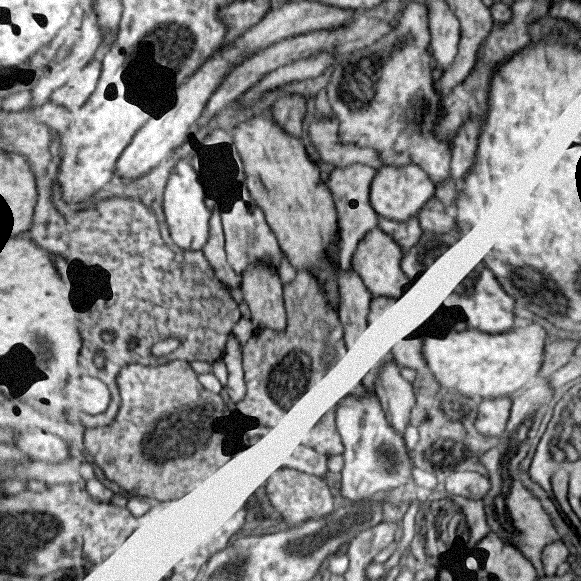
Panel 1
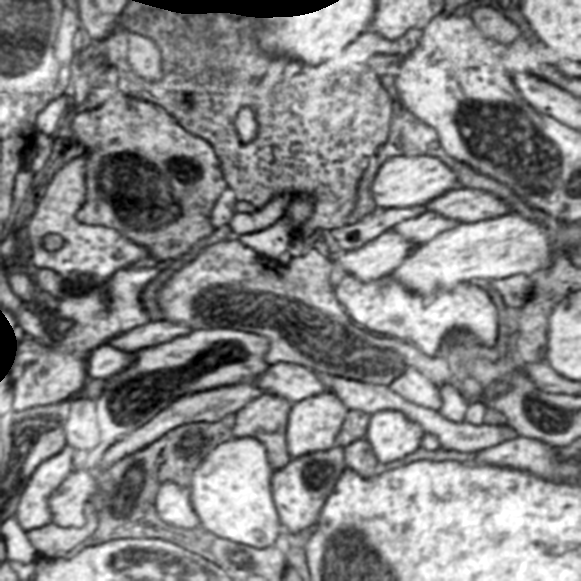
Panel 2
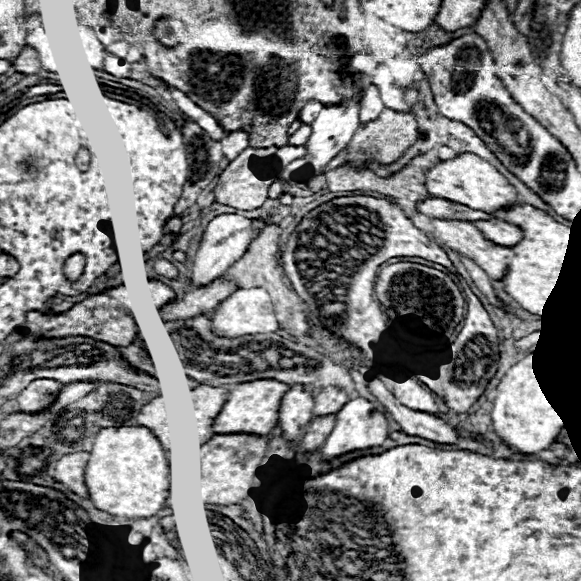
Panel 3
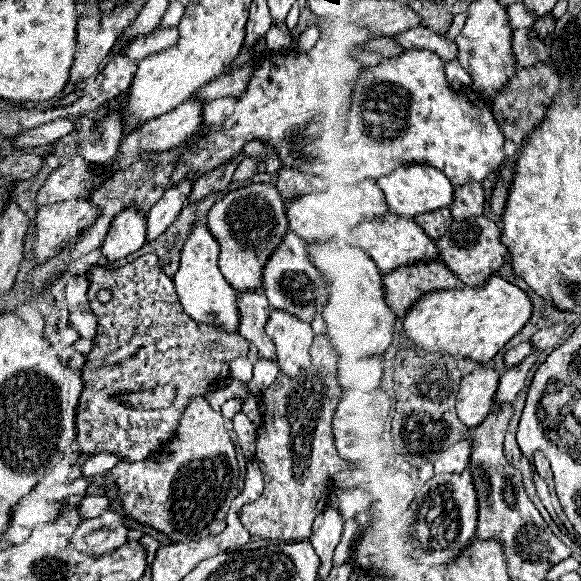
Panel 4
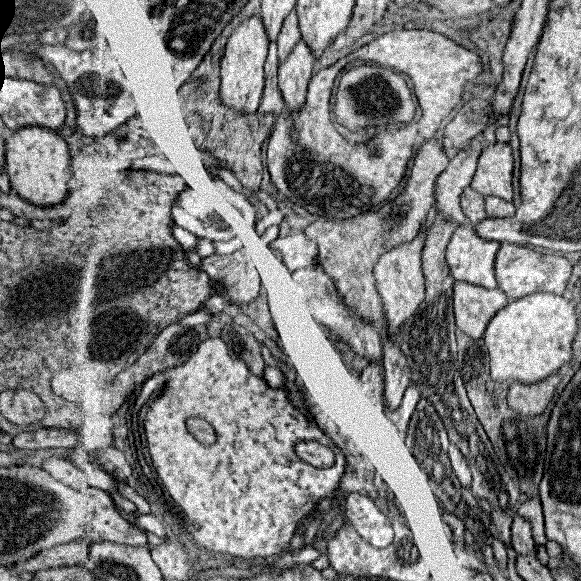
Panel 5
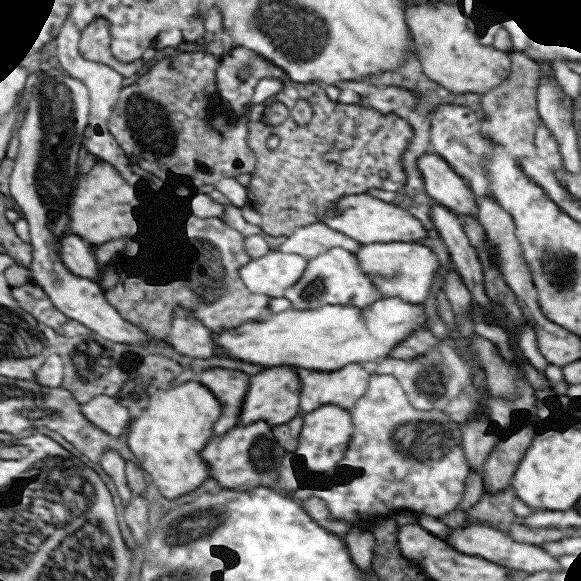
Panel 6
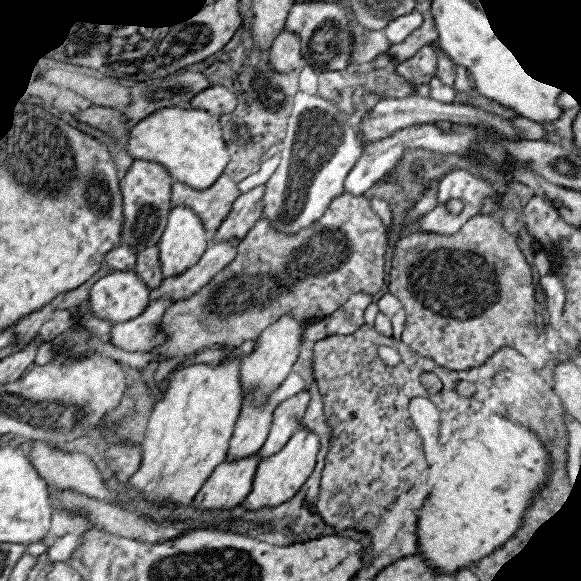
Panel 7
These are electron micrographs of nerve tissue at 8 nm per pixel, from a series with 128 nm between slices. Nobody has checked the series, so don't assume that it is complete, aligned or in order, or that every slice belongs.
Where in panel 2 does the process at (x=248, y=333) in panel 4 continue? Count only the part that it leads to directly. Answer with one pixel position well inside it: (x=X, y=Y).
(x=349, y=238)

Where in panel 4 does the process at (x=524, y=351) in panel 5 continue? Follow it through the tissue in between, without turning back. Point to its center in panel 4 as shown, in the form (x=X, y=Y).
(x=481, y=320)

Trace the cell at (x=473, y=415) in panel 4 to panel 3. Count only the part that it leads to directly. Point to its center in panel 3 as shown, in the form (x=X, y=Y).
(x=69, y=470)

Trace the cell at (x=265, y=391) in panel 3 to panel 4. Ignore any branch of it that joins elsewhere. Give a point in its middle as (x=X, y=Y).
(x=395, y=241)

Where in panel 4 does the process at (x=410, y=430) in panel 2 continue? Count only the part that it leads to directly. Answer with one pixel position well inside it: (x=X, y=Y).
(x=411, y=191)

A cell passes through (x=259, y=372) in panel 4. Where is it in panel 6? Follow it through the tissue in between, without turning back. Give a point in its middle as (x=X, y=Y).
(x=254, y=246)

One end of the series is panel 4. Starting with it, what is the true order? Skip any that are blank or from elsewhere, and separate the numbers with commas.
4, 6, 1, 7, 2, 5, 3

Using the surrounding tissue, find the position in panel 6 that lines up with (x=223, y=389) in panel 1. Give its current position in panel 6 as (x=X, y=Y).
(x=220, y=199)

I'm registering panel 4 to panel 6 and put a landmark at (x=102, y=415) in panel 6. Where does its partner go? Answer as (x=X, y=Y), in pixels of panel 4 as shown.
(x=480, y=396)

